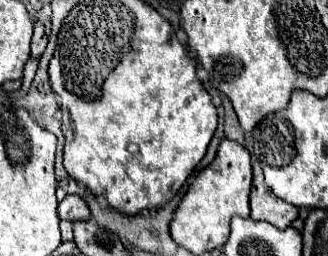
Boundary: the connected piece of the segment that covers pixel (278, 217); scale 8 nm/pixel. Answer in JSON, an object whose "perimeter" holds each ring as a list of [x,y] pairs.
{"perimeter":[[[254,162],[252,166],[254,166],[254,182],[250,194],[250,210],[252,210],[250,218],[266,220],[276,228],[288,228],[298,218],[298,208],[276,198],[274,192],[264,184],[264,174],[258,162]]]}

